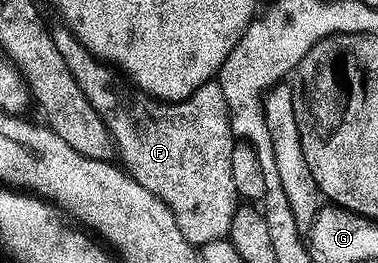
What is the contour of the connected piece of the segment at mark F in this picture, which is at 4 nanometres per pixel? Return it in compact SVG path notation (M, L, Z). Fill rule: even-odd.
M54 27L50 29L50 34L68 71L72 71L76 83L80 83L80 91L84 91L88 103L96 107L96 115L104 119L114 140L121 166L130 178L144 187L144 191L152 191L152 195L156 195L170 208L176 219L176 227L180 227L180 235L184 235L184 239L188 239L188 243L195 247L229 238L232 215L240 204L236 185L232 181L232 153L236 138L230 130L230 112L224 91L217 80L209 81L183 101L161 101L159 97L151 97L138 85L127 80L113 64L107 63L81 42L70 28Z

